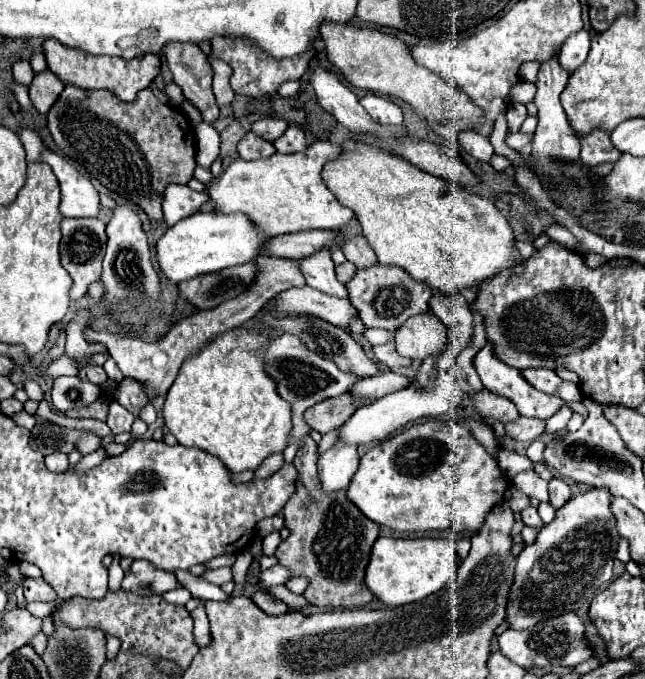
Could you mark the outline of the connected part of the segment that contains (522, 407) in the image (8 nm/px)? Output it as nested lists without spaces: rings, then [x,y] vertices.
[[[486,344],[476,356],[474,356],[474,368],[484,384],[484,388],[492,394],[498,394],[502,398],[508,398],[510,402],[514,402],[516,410],[520,412],[520,416],[528,416],[528,418],[540,418],[540,420],[548,420],[550,416],[554,416],[566,402],[558,396],[550,396],[550,394],[540,394],[538,390],[532,390],[532,386],[528,386],[528,382],[524,382],[524,378],[520,378],[520,370],[510,368],[508,364],[500,362],[494,358],[492,354],[492,344]]]

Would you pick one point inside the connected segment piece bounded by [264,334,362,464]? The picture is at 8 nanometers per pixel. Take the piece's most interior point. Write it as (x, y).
(303, 378)

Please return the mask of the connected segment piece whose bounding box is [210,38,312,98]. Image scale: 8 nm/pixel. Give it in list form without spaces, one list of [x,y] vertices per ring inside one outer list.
[[[214,38],[210,42],[210,46],[212,46],[212,56],[226,62],[232,68],[230,86],[232,86],[234,94],[244,94],[244,96],[250,96],[250,98],[262,98],[262,96],[278,94],[278,88],[280,88],[282,82],[300,80],[302,74],[306,72],[310,56],[312,56],[312,52],[308,52],[300,58],[276,60],[276,58],[264,54],[262,50],[248,46],[248,42],[234,42],[232,38]]]

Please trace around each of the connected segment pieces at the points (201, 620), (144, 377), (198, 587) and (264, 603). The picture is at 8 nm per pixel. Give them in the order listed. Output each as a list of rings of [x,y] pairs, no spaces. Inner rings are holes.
[[[198,604],[192,612],[194,618],[194,640],[198,646],[208,646],[210,640],[210,626],[208,626],[208,616],[204,612],[204,604]]]
[[[258,256],[256,268],[258,268],[256,278],[248,290],[244,290],[236,298],[230,298],[228,302],[222,302],[220,306],[216,306],[212,310],[202,310],[190,318],[180,320],[158,342],[146,344],[140,338],[128,338],[128,336],[120,336],[120,334],[108,332],[108,330],[94,330],[90,326],[84,328],[84,338],[90,344],[96,344],[96,342],[104,344],[108,348],[110,356],[114,358],[114,362],[118,364],[120,372],[124,374],[124,378],[138,378],[140,382],[146,382],[150,388],[154,388],[158,392],[158,396],[166,394],[166,390],[176,380],[176,374],[178,374],[182,362],[186,358],[194,356],[196,352],[200,352],[200,348],[204,344],[208,344],[214,336],[224,334],[224,332],[244,324],[246,320],[254,318],[276,294],[280,294],[292,286],[304,286],[304,276],[300,272],[298,260],[286,260],[286,258],[276,258],[276,256]]]
[[[186,570],[176,572],[176,578],[178,578],[178,582],[184,584],[184,586],[192,592],[192,596],[196,596],[196,598],[202,598],[202,600],[228,600],[228,598],[230,598],[230,594],[226,594],[220,586],[210,584],[210,582],[204,582],[204,580],[196,578],[194,574],[190,574],[190,572],[186,572]]]
[[[254,592],[252,594],[252,600],[258,608],[262,608],[266,614],[286,614],[288,612],[288,606],[282,602],[282,600],[276,600],[272,594],[268,592]]]

